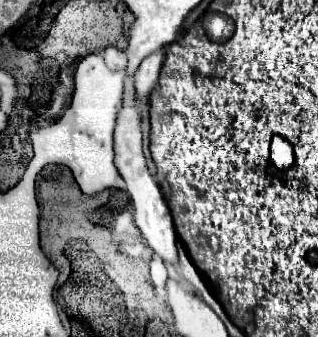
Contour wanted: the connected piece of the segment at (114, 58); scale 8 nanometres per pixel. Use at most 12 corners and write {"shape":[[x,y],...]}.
{"shape":[[105,48],[101,56],[111,70],[127,66],[127,54],[117,48]]}

